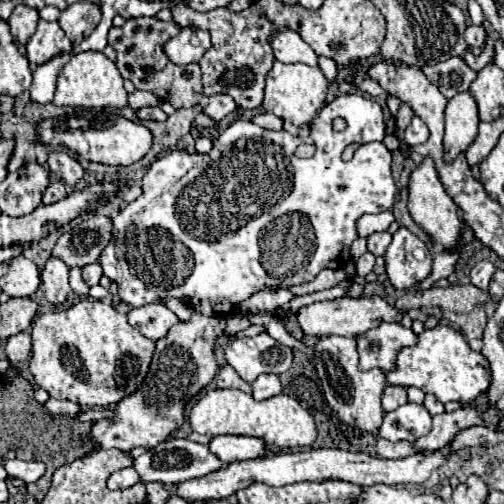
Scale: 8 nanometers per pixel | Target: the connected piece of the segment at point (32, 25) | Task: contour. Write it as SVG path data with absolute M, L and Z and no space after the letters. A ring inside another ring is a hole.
M21 4L13 10L13 14L9 18L9 28L11 28L11 34L15 36L15 40L25 46L29 36L33 36L35 28L37 28L37 22L39 22L37 10Z

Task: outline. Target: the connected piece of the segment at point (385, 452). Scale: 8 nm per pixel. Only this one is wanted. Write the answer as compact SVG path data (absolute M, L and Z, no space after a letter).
M385 438L377 440L375 450L381 458L407 458L407 456L415 454L411 442L389 442Z

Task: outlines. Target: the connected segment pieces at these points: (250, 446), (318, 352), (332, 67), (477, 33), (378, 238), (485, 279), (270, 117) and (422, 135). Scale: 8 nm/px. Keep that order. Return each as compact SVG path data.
M215 436L209 442L209 450L223 462L231 464L263 456L265 442L261 438L249 438L249 436Z
M325 336L315 344L315 370L323 386L323 394L329 402L329 406L337 412L337 416L349 424L357 426L365 432L375 432L381 426L383 420L383 408L381 408L381 392L385 390L385 374L379 368L373 370L359 370L357 362L357 348L355 338L343 338L343 336Z
M319 58L319 68L321 68L321 72L325 74L325 78L327 78L327 82L329 84L333 84L335 82L335 76L337 76L337 64L331 60L331 58Z
M469 26L465 30L465 40L467 40L469 48L483 48L485 46L485 30L477 28L477 26Z
M389 232L371 234L371 236L367 238L367 250L369 250L373 256L383 256L389 244L391 244L391 234L389 234Z
M481 260L481 262L477 262L477 264L471 268L471 274L469 274L471 284L477 286L479 290L487 290L493 272L495 272L495 266L493 266L489 260Z
M259 114L259 116L253 116L253 122L261 128L267 128L267 130L281 130L283 128L283 120L277 118L275 114Z
M413 116L411 124L409 124L407 130L403 132L403 140L405 140L405 144L407 144L407 146L423 144L427 138L429 138L429 128L427 128L427 124L425 124L419 116Z

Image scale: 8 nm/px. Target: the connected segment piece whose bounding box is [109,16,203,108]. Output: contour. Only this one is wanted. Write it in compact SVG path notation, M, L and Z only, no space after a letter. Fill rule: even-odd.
M145 16L137 20L127 20L123 28L111 28L109 30L109 44L117 52L119 72L125 80L131 80L137 90L145 90L155 94L159 100L169 102L173 108L193 108L201 104L203 98L203 82L201 82L201 70L199 64L189 66L177 66L173 64L165 52L163 44L177 36L179 26L173 22L163 22L155 16Z

